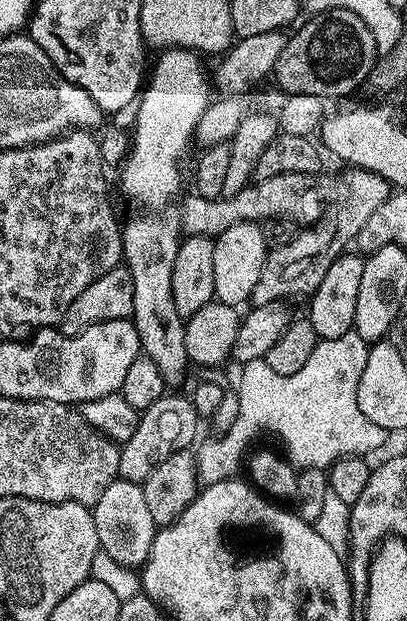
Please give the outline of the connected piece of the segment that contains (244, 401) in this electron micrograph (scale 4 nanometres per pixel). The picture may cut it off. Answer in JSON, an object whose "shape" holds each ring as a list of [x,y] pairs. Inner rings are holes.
{"shape":[[[348,331],[339,338],[318,340],[314,352],[307,364],[298,373],[276,373],[265,359],[256,359],[242,364],[238,385],[235,385],[239,397],[239,412],[234,424],[219,436],[205,440],[195,451],[197,461],[197,479],[202,485],[217,485],[233,476],[244,462],[246,453],[250,450],[251,439],[261,431],[273,433],[285,445],[287,459],[299,469],[317,468],[326,470],[340,459],[363,457],[367,452],[380,446],[385,441],[387,431],[379,428],[373,421],[364,417],[359,409],[357,393],[359,379],[367,363],[367,353],[370,346],[363,341],[356,331]]]}

